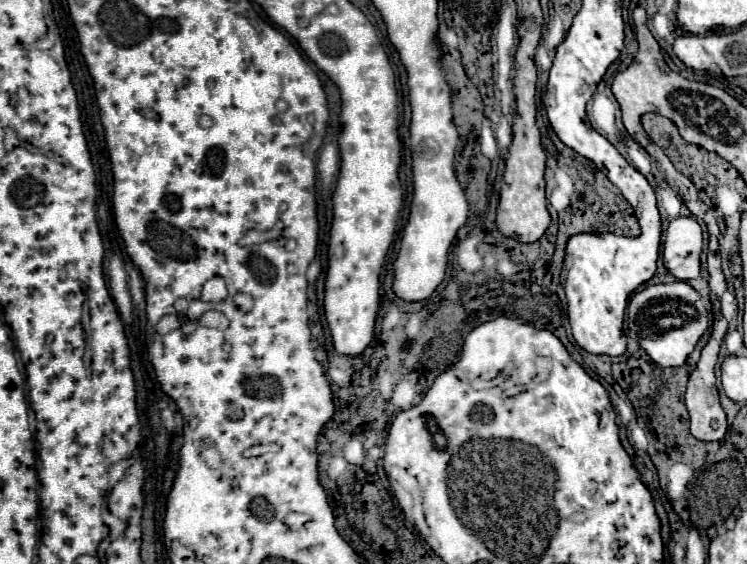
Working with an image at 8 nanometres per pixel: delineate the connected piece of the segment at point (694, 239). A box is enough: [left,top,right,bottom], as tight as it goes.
[665,217,703,281]

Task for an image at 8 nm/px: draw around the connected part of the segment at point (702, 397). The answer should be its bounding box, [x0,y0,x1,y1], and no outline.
[685,319,729,441]

